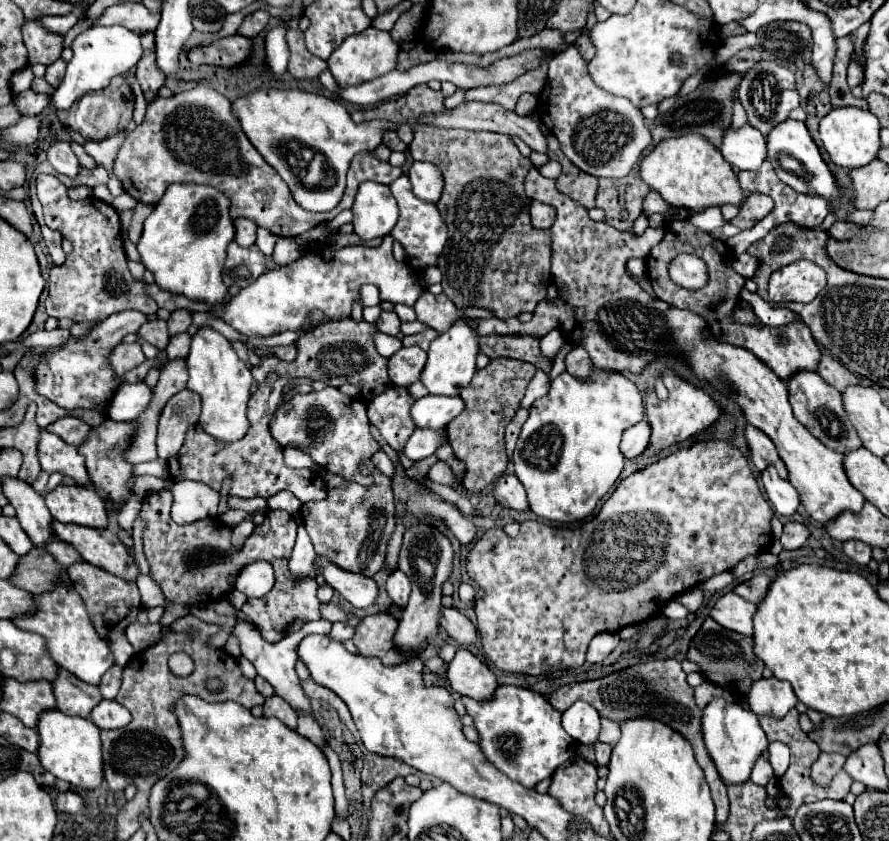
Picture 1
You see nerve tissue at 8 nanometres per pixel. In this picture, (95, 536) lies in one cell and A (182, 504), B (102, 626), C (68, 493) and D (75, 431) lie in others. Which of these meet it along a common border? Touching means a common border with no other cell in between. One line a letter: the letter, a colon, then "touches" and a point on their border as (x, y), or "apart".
A: apart
B: touches (107, 572)
C: touches (79, 525)
D: apart

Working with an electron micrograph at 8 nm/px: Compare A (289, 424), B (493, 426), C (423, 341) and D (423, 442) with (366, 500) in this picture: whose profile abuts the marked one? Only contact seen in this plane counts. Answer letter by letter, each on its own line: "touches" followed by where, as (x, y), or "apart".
A: touches (359, 468)
B: apart
C: apart
D: apart

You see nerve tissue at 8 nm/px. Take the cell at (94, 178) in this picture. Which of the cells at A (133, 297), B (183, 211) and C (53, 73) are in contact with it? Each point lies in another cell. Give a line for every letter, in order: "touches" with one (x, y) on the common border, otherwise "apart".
A: touches (60, 181)
B: apart
C: apart

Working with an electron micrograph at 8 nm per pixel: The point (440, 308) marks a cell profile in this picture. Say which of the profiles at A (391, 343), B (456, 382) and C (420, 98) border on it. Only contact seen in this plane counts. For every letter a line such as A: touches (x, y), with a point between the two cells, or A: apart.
A: apart
B: touches (450, 325)
C: touches (452, 302)

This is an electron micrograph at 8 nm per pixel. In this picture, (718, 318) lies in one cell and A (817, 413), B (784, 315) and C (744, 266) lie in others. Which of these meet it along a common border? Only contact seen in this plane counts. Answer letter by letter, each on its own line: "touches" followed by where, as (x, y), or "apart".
A: touches (800, 371)
B: touches (783, 324)
C: touches (735, 270)

